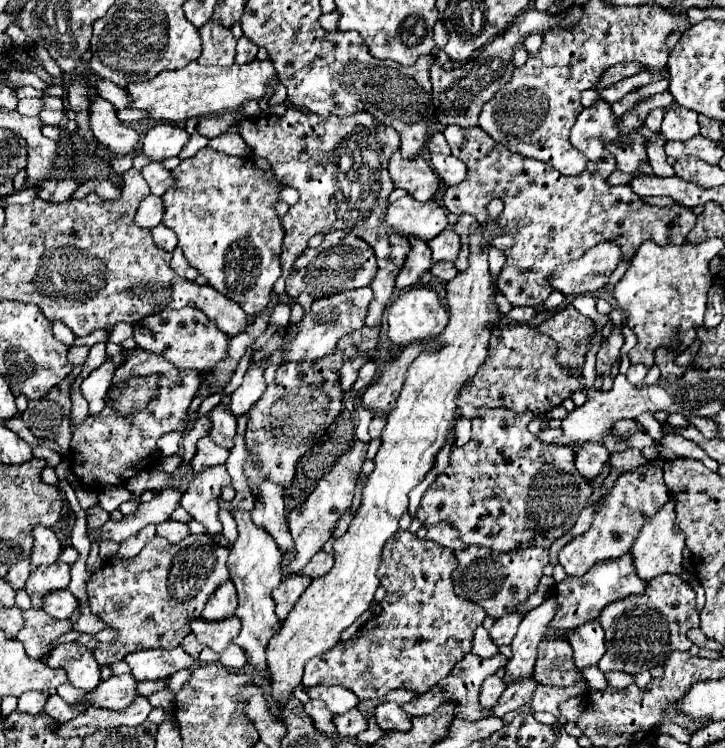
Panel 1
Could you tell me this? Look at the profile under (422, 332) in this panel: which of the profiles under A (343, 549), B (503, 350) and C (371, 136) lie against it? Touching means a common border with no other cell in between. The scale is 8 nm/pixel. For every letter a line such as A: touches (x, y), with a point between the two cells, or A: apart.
A: touches (448, 319)
B: apart
C: touches (390, 302)

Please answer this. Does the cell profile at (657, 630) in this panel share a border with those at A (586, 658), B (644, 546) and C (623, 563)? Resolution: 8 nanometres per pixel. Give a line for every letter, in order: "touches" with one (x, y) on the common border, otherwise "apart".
A: touches (603, 640)
B: touches (669, 574)
C: touches (621, 599)

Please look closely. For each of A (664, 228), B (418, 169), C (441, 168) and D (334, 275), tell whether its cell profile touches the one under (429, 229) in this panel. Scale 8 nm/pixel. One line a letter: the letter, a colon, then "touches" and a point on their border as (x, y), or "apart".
A: touches (443, 207)
B: touches (421, 201)
C: apart
D: apart

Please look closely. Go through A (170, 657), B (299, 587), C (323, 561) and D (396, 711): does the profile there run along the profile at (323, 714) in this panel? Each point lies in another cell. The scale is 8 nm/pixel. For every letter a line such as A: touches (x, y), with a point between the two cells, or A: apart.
A: apart
B: apart
C: apart
D: apart

